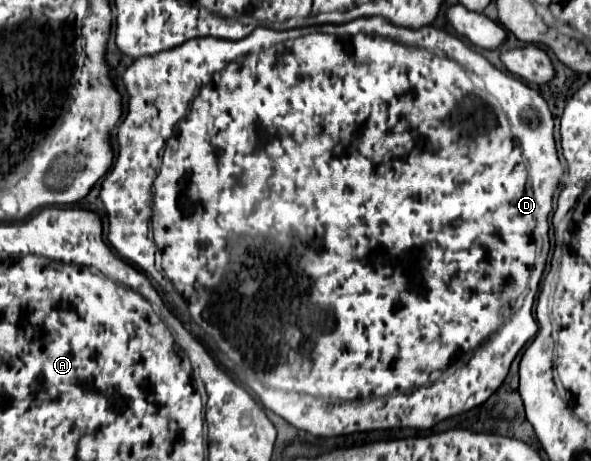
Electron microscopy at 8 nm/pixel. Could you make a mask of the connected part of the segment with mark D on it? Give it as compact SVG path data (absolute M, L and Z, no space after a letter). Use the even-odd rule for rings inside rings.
M362 17L338 25L336 31L334 27L336 25L326 29L314 27L292 31L256 27L240 41L220 41L212 37L192 39L172 51L160 51L136 59L124 73L124 85L130 99L128 115L116 129L120 151L114 167L104 177L100 191L110 221L108 241L126 261L138 265L158 281L172 307L176 307L176 289L192 319L188 323L194 325L198 337L206 343L218 363L222 365L224 347L230 345L226 369L256 391L266 409L274 411L296 429L316 437L338 437L396 427L430 429L448 417L482 405L502 385L514 357L538 331L533 305L550 247L549 222L546 219L553 211L554 193L564 177L564 167L558 159L552 135L552 113L538 91L530 89L518 77L490 65L482 54L445 29L428 25L414 31L392 25L384 17ZM500 107L508 121L500 113ZM158 171L164 173L164 197L154 197L152 193L152 181ZM150 219L154 241L148 237ZM162 239L164 245L158 245ZM156 249L162 253L162 273L154 265ZM532 273L536 277L536 287L530 287L522 307L514 311L516 299L528 289ZM246 315L252 321L270 317L270 331L252 329L246 335Z

